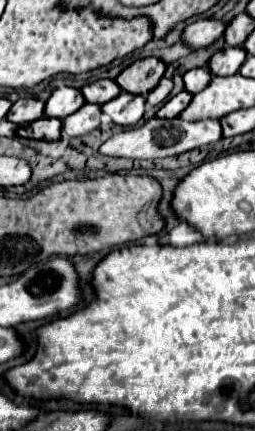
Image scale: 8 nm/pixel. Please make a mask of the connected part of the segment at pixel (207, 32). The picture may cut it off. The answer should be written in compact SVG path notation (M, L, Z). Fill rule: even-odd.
M203 19L187 25L183 39L193 47L205 47L211 45L215 39L219 39L227 29L227 23L221 19Z

